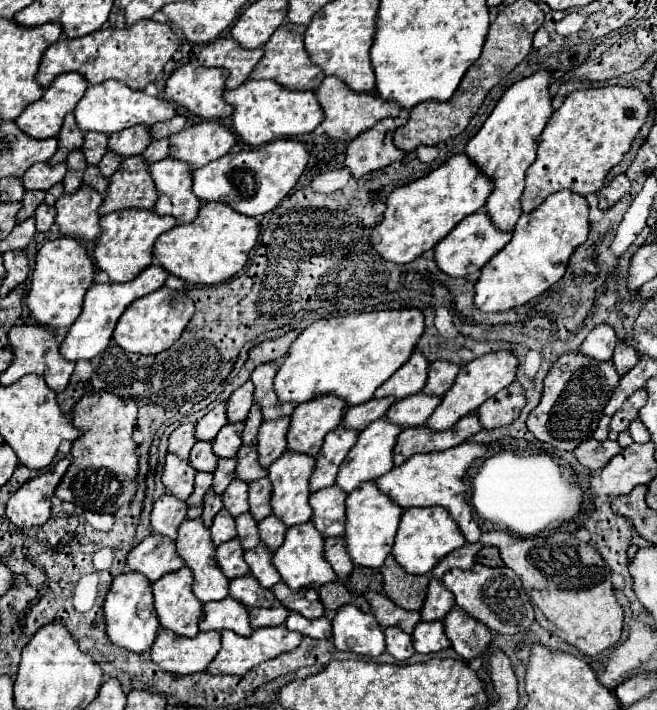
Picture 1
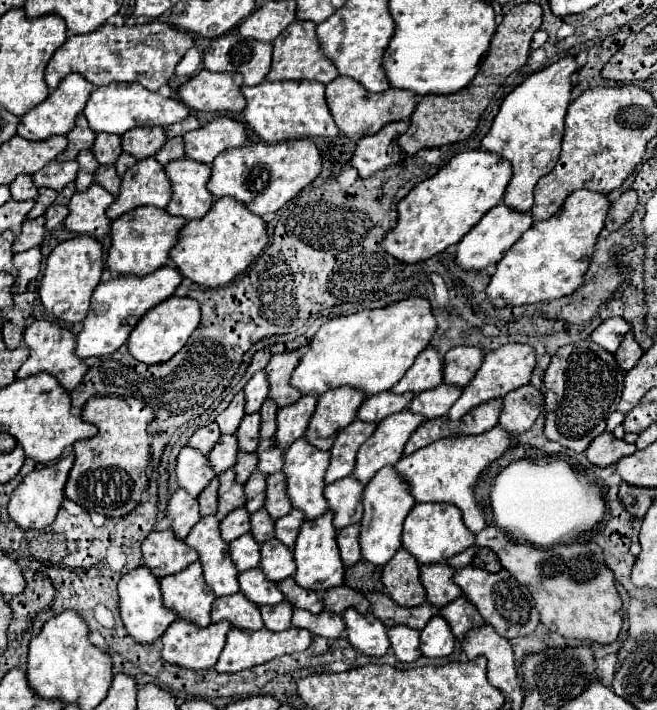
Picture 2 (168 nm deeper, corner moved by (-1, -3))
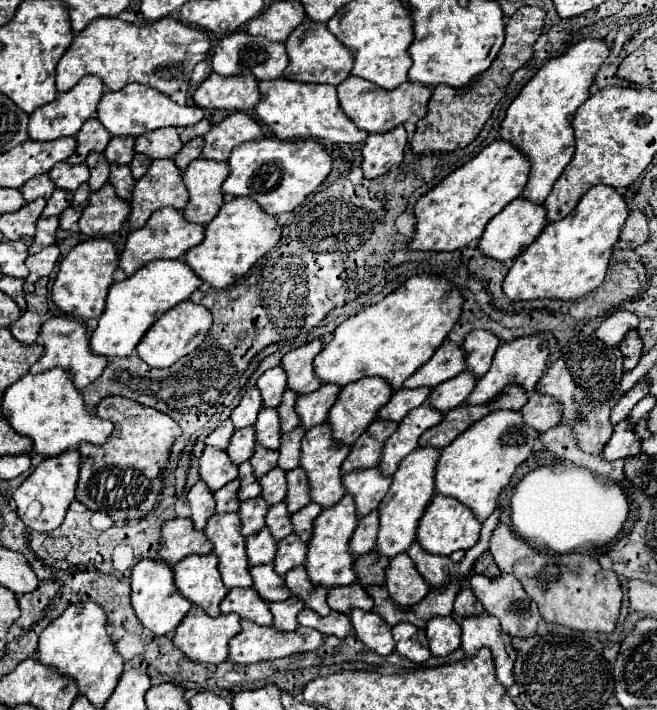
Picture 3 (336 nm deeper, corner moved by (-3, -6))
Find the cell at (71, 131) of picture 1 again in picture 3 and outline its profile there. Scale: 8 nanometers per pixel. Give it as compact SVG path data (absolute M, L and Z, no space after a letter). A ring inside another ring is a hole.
M89 118L81 132L77 134L77 150L73 156L69 156L69 164L81 164L85 162L89 152L103 152L111 140L111 134L105 132L101 122L97 118Z

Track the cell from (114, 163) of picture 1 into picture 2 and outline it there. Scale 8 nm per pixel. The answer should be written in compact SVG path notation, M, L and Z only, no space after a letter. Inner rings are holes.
M121 153L119 155L119 159L117 159L117 163L115 163L115 169L117 169L117 173L119 173L119 177L131 167L131 165L135 165L137 163L137 159L135 157L131 157L129 153Z

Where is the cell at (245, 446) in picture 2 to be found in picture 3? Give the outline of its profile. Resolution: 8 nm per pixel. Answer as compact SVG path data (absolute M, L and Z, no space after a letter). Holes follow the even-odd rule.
M263 408L257 418L257 442L265 448L277 450L281 444L281 420L277 408Z

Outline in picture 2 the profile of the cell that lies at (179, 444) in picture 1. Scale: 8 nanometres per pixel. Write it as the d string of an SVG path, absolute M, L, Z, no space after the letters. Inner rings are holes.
M209 423L207 427L201 427L191 435L191 439L187 441L187 447L193 447L201 453L209 453L209 449L215 445L219 435L221 435L219 427L215 423Z

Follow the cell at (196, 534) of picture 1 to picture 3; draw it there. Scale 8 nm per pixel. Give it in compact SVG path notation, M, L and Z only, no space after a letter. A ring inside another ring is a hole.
M237 512L215 514L205 528L207 538L213 542L213 550L219 558L219 572L223 584L231 588L251 588L253 578L249 574L249 562L245 552L245 536L241 534L241 518Z

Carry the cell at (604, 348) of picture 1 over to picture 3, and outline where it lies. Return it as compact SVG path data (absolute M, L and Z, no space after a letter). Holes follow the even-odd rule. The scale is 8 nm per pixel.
M617 310L617 312L613 312L609 318L605 318L605 320L601 322L601 326L597 328L595 334L597 334L605 344L617 346L617 344L621 342L621 338L623 338L629 330L637 328L637 324L639 324L639 318L633 316L633 312Z

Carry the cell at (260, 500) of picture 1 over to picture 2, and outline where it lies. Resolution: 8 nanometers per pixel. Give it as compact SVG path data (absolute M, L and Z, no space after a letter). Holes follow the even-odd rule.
M275 473L275 475L267 477L267 489L265 489L265 505L263 505L263 509L273 519L279 519L279 517L287 515L293 509L291 503L287 501L283 473Z

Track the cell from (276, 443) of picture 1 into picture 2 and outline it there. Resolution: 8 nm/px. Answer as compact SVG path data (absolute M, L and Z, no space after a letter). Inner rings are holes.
M301 397L295 405L277 411L277 433L273 439L281 451L287 451L289 445L305 433L309 417L315 411L315 403L317 397Z

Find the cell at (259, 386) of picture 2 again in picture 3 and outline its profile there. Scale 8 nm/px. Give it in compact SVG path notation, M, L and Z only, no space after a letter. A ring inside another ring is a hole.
M283 366L269 368L269 370L257 380L257 386L259 386L261 396L263 396L263 406L265 406L265 408L277 408L277 406L281 404L283 392L285 392L285 388L287 388L287 376L285 376Z

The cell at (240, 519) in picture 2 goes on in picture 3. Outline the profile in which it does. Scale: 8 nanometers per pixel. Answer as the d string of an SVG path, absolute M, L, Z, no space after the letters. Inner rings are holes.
M263 496L245 500L241 504L239 514L241 514L241 524L243 524L243 528L241 528L243 536L251 536L251 534L259 532L265 526L267 510L269 510L269 504L263 500Z

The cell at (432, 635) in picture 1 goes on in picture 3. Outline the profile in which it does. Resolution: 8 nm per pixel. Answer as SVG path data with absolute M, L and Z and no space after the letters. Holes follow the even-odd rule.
M451 616L431 618L425 630L433 656L447 656L461 646L461 626Z

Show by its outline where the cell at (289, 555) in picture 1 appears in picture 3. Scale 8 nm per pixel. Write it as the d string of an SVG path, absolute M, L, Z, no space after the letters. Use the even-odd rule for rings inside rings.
M345 494L337 504L325 508L317 516L315 528L313 528L313 538L309 542L307 562L305 562L313 584L333 588L333 586L347 586L357 580L355 570L353 570L353 556L349 552L349 540L357 528L357 522L359 522L357 508L355 508L355 500L351 494Z

